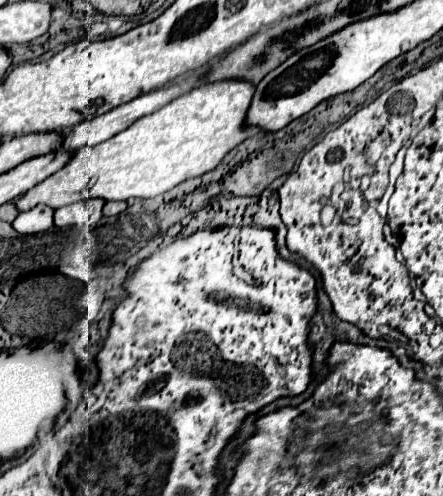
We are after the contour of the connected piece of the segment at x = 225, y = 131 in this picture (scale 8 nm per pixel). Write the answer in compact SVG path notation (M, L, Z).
M240 78L202 84L162 110L134 122L118 136L94 148L80 148L66 168L28 190L16 202L16 208L30 210L36 204L46 204L54 210L58 208L54 212L56 226L96 226L102 218L104 200L154 198L190 178L198 178L214 170L232 148L256 134L256 126L246 124L254 90L254 82Z

